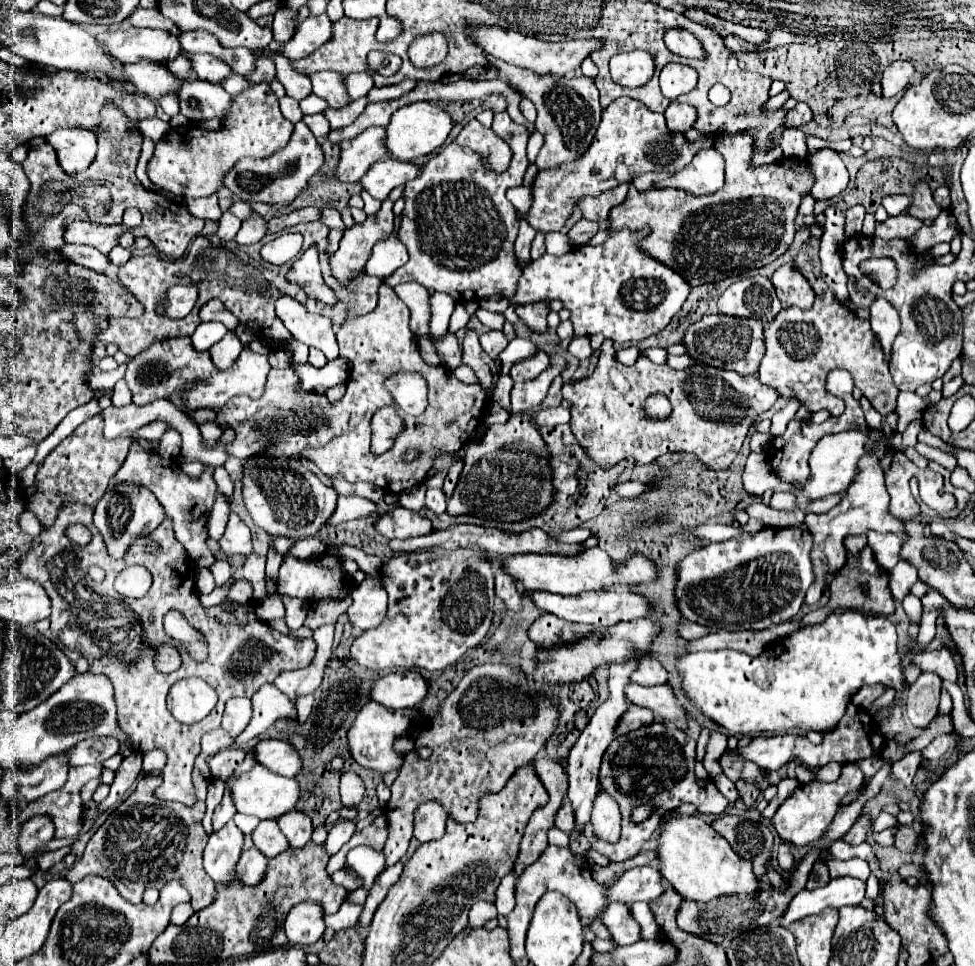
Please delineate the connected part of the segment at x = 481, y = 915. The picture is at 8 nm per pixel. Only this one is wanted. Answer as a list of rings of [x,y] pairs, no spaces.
[[[481,900],[479,904],[473,904],[471,906],[471,912],[469,912],[469,924],[473,928],[481,928],[487,920],[495,918],[497,916],[497,910],[495,910],[495,904],[487,904],[485,900]]]

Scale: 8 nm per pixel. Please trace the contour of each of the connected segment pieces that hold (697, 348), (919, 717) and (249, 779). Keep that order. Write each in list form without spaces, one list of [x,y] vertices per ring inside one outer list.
[[[723,314],[705,316],[687,328],[683,344],[687,346],[687,354],[701,364],[735,370],[739,374],[753,374],[759,368],[759,360],[763,358],[763,324],[759,320],[745,320]]]
[[[923,672],[917,682],[911,684],[907,694],[907,720],[919,732],[937,714],[941,692],[941,678],[935,672]]]
[[[261,764],[255,766],[251,772],[239,776],[237,780],[233,780],[231,792],[233,792],[237,812],[253,814],[261,820],[279,818],[279,816],[291,812],[295,808],[295,804],[299,802],[299,798],[301,798],[301,788],[299,788],[299,782],[295,778],[279,776],[277,772],[271,772],[269,768],[263,768]]]

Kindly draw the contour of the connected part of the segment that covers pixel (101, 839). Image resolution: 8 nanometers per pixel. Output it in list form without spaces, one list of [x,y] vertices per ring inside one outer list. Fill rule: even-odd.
[[[221,728],[215,732],[209,732],[203,736],[201,754],[195,760],[193,768],[193,786],[197,802],[193,806],[185,806],[181,802],[163,802],[153,792],[161,786],[161,776],[149,776],[145,774],[137,788],[129,794],[127,800],[123,800],[101,824],[101,828],[93,834],[89,840],[83,856],[79,862],[73,864],[73,868],[67,870],[65,878],[69,882],[79,882],[89,874],[107,878],[113,882],[113,886],[119,890],[119,894],[129,900],[131,904],[141,904],[143,890],[145,888],[163,888],[163,884],[171,880],[183,880],[187,884],[187,890],[193,896],[193,909],[195,912],[209,906],[215,896],[215,882],[207,876],[201,864],[203,848],[209,840],[207,832],[203,830],[203,816],[205,816],[205,796],[207,788],[211,784],[211,770],[207,760],[223,750],[231,748],[233,738],[223,732]]]

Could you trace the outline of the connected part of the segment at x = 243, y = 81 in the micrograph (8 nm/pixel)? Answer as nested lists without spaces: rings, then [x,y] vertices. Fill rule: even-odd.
[[[233,74],[231,78],[227,78],[227,80],[223,80],[223,84],[221,84],[231,96],[237,96],[237,94],[241,94],[241,92],[245,92],[245,90],[249,90],[251,86],[253,86],[253,82],[249,82],[245,76],[239,76],[239,74]]]

